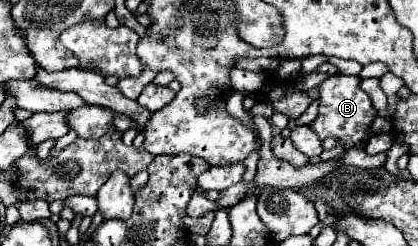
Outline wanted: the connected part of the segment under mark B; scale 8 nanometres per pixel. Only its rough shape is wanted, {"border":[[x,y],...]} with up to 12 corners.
{"border":[[359,76],[327,78],[315,134],[365,144],[375,118]]}

